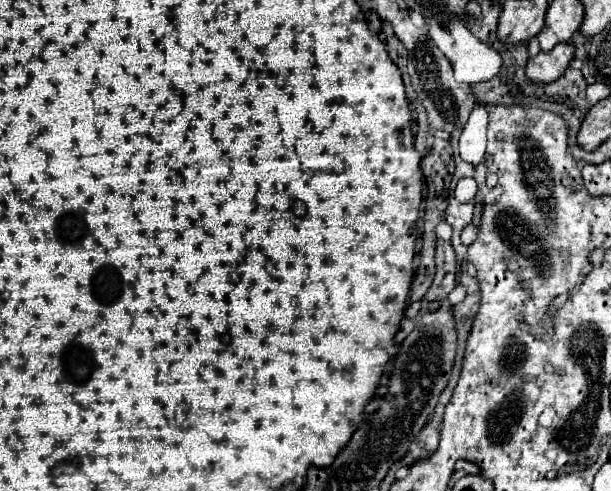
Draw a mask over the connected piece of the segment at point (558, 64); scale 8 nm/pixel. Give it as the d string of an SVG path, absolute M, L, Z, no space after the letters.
M571 42L557 44L551 52L539 52L527 62L527 76L539 84L557 80L575 56L575 46Z

